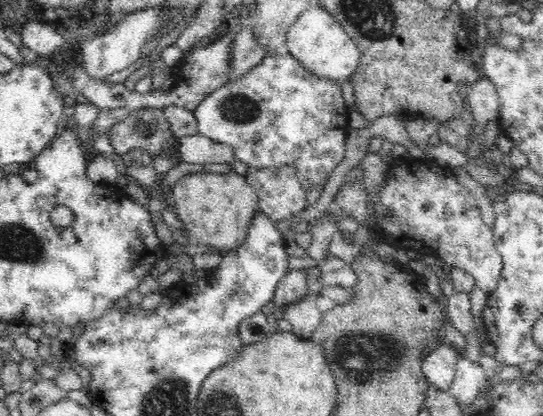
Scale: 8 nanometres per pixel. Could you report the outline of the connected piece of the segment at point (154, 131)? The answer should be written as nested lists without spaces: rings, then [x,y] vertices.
[[[142,108],[132,111],[123,121],[107,131],[108,153],[119,158],[131,149],[139,148],[152,156],[167,156],[165,147],[176,147],[177,137],[171,131],[164,111],[157,108]]]

